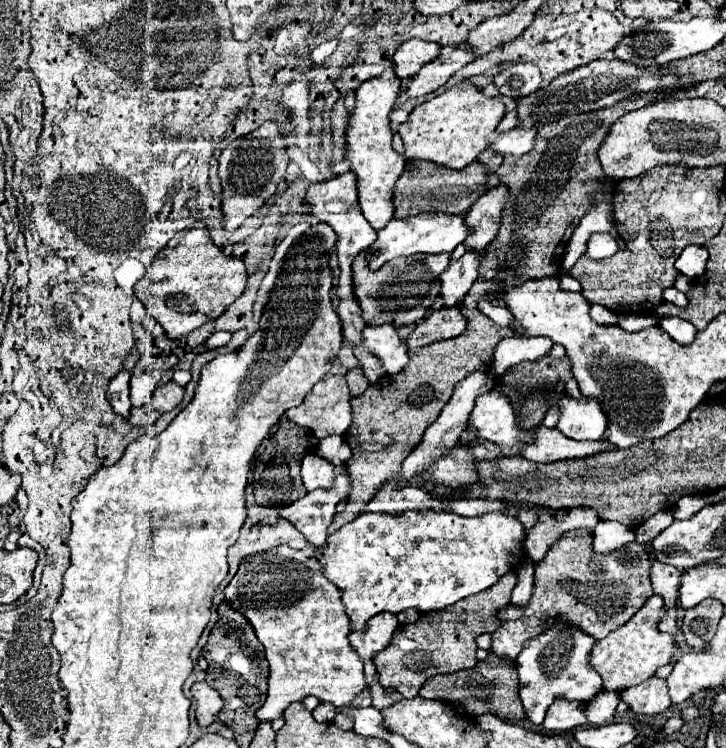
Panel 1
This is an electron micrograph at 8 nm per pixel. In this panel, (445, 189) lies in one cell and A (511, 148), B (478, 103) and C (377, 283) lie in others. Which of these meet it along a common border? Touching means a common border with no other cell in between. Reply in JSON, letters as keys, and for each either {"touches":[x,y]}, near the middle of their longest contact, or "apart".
{"A":"apart","B":{"touches":[441,165]},"C":"apart"}

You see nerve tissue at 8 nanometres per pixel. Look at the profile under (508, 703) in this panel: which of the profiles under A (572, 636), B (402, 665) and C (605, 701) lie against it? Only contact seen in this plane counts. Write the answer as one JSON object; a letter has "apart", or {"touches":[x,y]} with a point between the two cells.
{"A":{"touches":[518,691]},"B":{"touches":[446,673]},"C":"apart"}

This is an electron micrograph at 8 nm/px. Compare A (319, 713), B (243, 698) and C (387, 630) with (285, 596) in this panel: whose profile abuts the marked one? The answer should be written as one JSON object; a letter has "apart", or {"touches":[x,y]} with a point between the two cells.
{"A":{"touches":[329,703]},"B":{"touches":[263,653]},"C":{"touches":[353,647]}}

